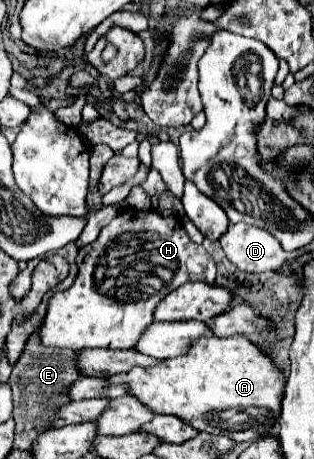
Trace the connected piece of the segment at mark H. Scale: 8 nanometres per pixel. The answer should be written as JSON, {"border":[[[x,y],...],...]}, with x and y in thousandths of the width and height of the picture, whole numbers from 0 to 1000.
{"border":[[[389,458],[344,492],[318,501],[318,514],[293,532],[255,540],[242,571],[248,601],[236,619],[204,636],[172,636],[153,658],[146,697],[127,715],[134,749],[223,758],[242,767],[268,758],[427,758],[427,741],[439,741],[439,732],[452,732],[452,723],[490,702],[490,671],[503,671],[522,645],[592,614],[682,614],[688,606],[688,575],[675,558],[637,532],[618,532],[599,519],[580,484],[561,471],[522,475],[490,458]]]}

